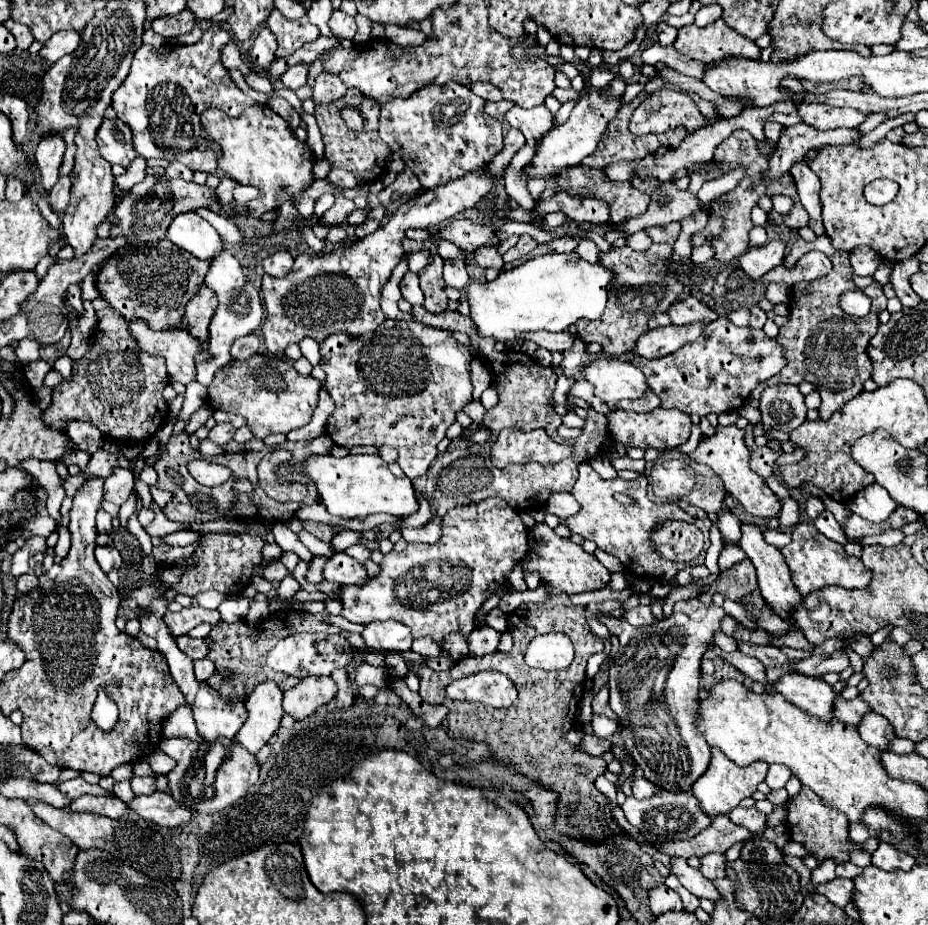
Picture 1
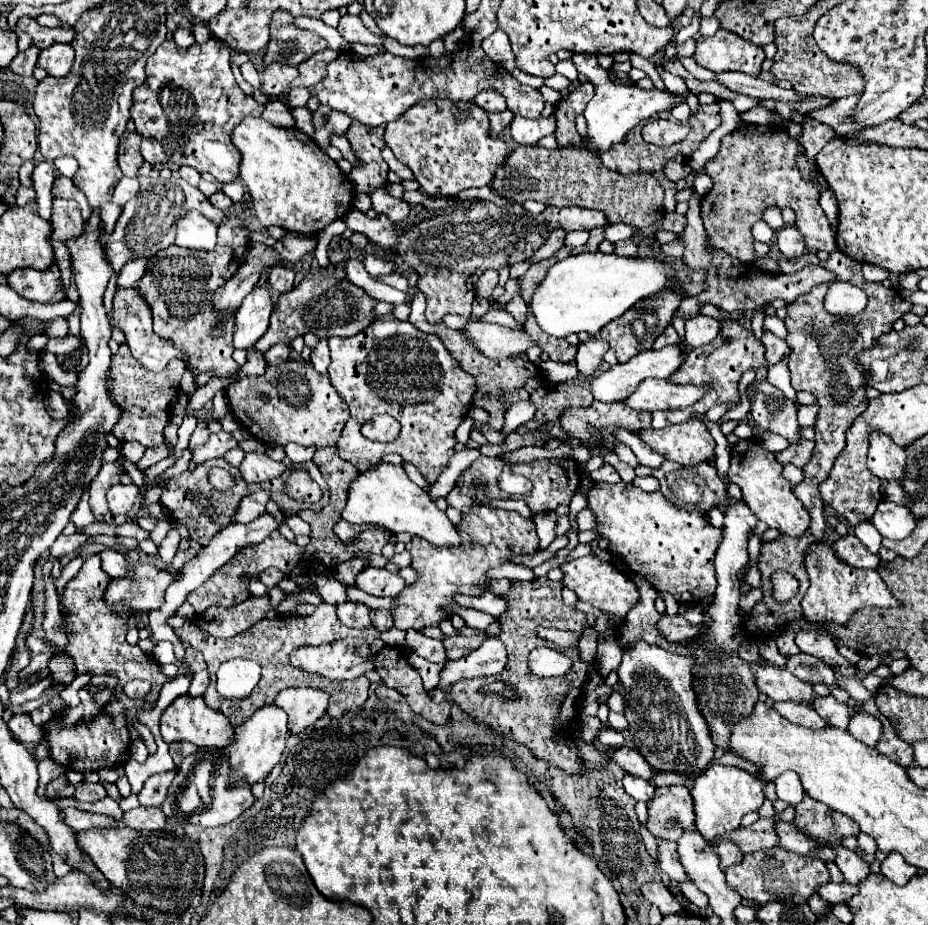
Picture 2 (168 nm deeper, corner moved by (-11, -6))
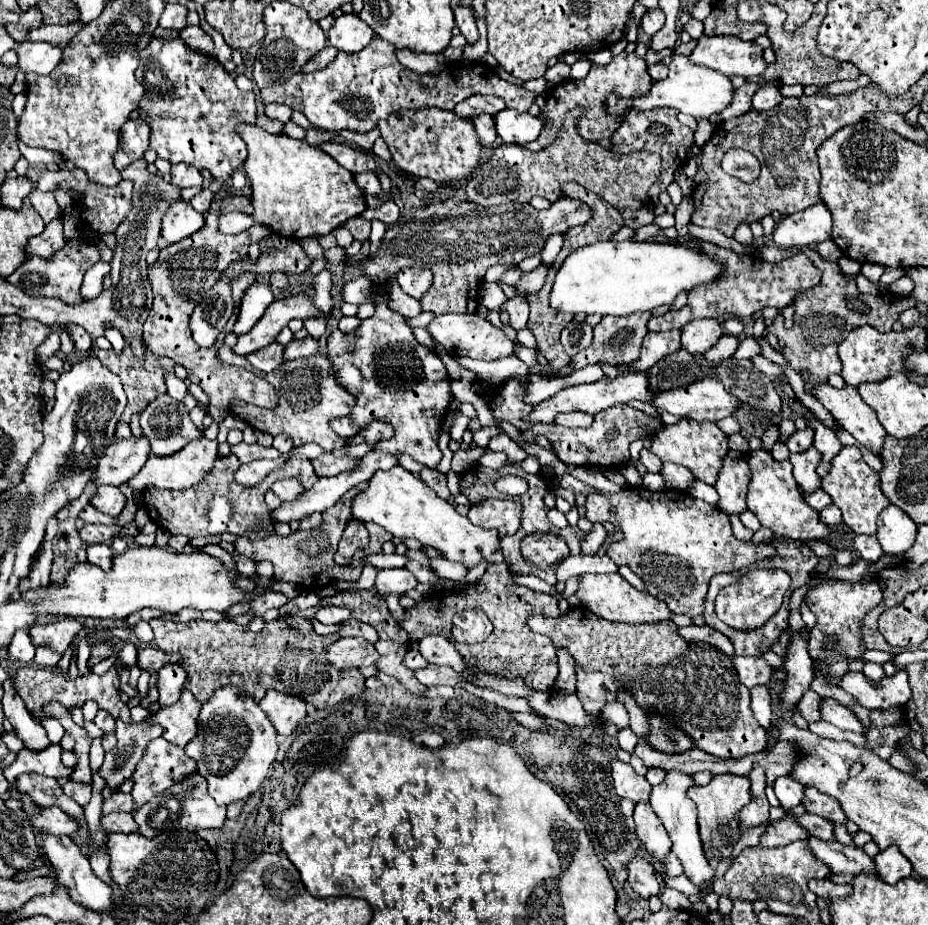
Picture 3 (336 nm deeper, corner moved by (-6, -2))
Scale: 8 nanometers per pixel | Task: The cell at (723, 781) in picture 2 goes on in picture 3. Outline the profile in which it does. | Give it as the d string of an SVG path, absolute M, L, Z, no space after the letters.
M715 775L705 787L691 787L687 795L697 803L699 809L699 837L703 843L703 851L709 863L731 859L733 847L739 841L739 821L735 821L741 807L751 801L749 779L741 775Z

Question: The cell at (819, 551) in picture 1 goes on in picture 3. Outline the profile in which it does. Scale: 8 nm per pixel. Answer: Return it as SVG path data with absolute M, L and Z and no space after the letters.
M827 581L813 587L807 593L807 605L815 613L817 623L809 631L809 655L813 661L835 663L841 659L861 661L865 647L861 635L863 617L881 603L881 587L877 581L871 583L847 583L847 581Z

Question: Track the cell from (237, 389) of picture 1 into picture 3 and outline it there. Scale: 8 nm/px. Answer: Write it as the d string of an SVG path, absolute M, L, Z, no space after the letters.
M325 355L285 361L275 371L265 373L263 377L269 383L273 383L279 397L279 405L275 409L261 409L243 401L233 401L231 411L235 415L239 415L241 419L245 419L249 425L253 425L263 433L269 435L285 433L293 439L295 445L317 443L325 451L333 451L345 445L345 439L341 439L335 431L331 431L329 421L347 415L351 407L355 407L355 397L343 387L339 387L339 383L335 383L335 377L331 375L331 361Z

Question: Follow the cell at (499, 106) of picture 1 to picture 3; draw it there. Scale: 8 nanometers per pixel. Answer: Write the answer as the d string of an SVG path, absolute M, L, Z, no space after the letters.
M479 115L479 117L475 117L473 119L473 127L475 127L475 133L479 135L479 141L483 143L483 147L489 147L497 139L495 123L493 123L491 115Z

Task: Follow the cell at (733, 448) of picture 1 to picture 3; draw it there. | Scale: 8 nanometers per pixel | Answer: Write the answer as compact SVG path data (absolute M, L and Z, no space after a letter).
M751 451L747 455L747 461L751 465L751 483L747 491L747 509L753 511L759 519L759 523L773 531L777 537L789 537L795 541L807 541L807 539L825 539L831 533L831 527L821 523L819 513L811 509L793 475L791 475L791 461L775 461L771 453L767 451Z

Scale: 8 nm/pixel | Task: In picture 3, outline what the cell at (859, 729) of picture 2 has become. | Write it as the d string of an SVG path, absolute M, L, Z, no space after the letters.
M821 699L821 719L839 727L839 729L847 729L847 731L857 731L857 733L865 733L863 723L853 715L851 709L847 709L845 705L837 703L835 699Z

